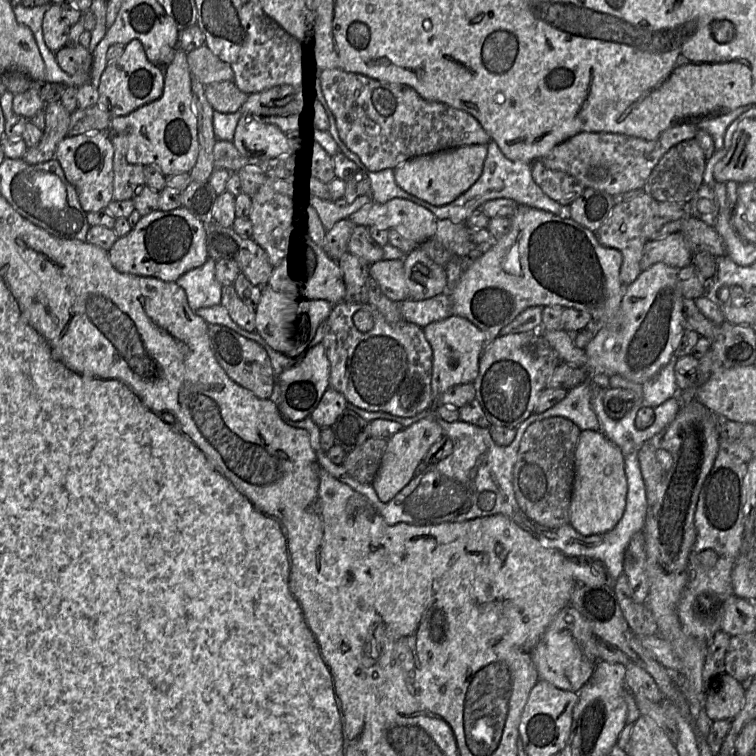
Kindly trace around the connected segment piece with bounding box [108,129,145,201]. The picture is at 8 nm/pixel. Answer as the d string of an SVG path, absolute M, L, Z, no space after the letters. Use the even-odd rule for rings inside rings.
M108 129L113 146L113 191L112 200L122 201L133 198L145 185L143 165L129 164L126 161L127 141L120 134Z

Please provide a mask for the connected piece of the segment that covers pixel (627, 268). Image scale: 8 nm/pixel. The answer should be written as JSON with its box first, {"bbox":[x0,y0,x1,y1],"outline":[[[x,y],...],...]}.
{"bbox":[595,193,658,286],"outline":[[[643,193],[622,204],[615,205],[602,225],[595,231],[598,242],[608,248],[621,252],[623,256],[620,268],[620,280],[624,286],[631,285],[642,272],[640,260],[647,238],[644,235],[645,224],[657,215],[658,201],[647,193]]]}

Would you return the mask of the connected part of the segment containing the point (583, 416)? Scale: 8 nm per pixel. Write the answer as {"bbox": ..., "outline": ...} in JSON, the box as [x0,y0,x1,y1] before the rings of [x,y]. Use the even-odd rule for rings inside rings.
{"bbox":[539,374,610,431],"outline":[[[606,374],[592,376],[592,381],[588,377],[582,384],[568,390],[567,396],[562,401],[540,413],[539,420],[561,416],[571,420],[581,431],[600,431],[600,424],[591,404],[592,388],[598,386],[607,389],[610,377]]]}

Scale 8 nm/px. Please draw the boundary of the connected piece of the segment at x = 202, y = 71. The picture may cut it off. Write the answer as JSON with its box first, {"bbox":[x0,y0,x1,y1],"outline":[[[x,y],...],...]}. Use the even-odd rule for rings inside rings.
{"bbox":[186,45,233,84],"outline":[[[205,45],[186,52],[189,70],[202,84],[213,81],[233,81],[233,72],[229,64],[220,60]]]}

